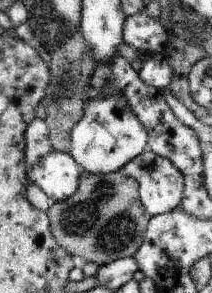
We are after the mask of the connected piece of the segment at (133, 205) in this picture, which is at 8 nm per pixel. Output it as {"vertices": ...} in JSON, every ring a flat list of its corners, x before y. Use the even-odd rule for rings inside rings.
{"vertices":[[121,171,107,174,85,173,79,177,79,188,66,201,52,204,48,210,52,231,56,239,72,257,82,257,86,261,103,266,119,258,132,258,139,251,140,245,146,239,147,225,151,214,143,206,139,196,139,181,126,177]]}

